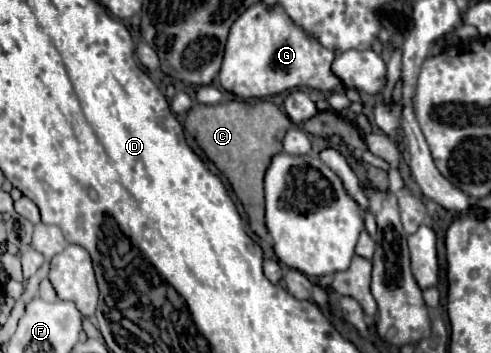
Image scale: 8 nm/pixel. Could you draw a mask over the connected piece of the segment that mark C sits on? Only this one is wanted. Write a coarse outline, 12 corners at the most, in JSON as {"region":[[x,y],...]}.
{"region":[[272,102],[194,104],[184,128],[258,238],[264,172],[290,120]]}

